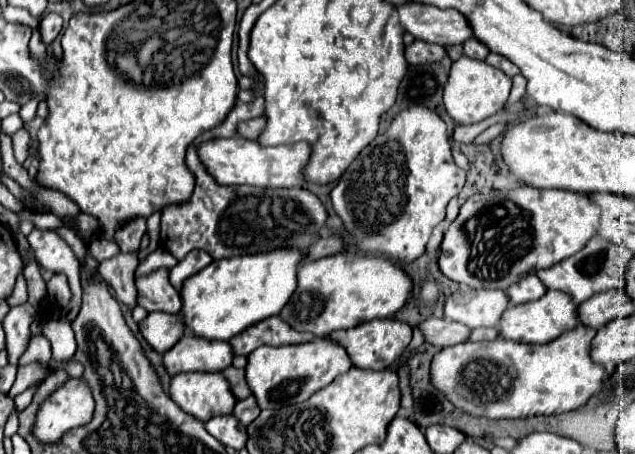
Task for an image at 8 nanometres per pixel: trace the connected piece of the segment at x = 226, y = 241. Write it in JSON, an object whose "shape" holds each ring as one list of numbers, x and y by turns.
{"shape":[[191,145,185,155,187,169,195,175,195,191,189,203,171,205,161,213,161,243,181,261,189,251,203,249,213,259,245,253,263,253,281,247,307,249,325,225,327,211,323,203,301,187,259,189,259,187,221,187,207,175]]}

